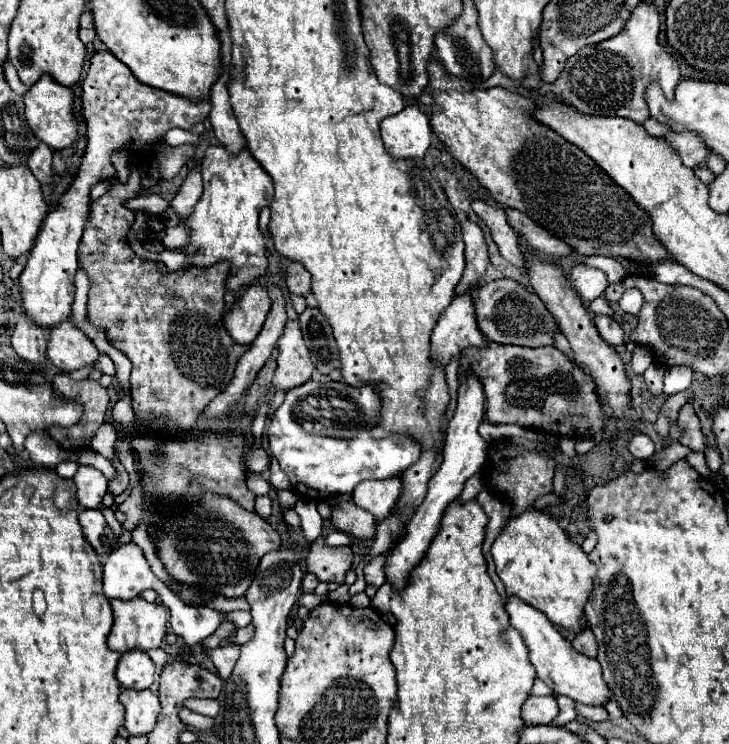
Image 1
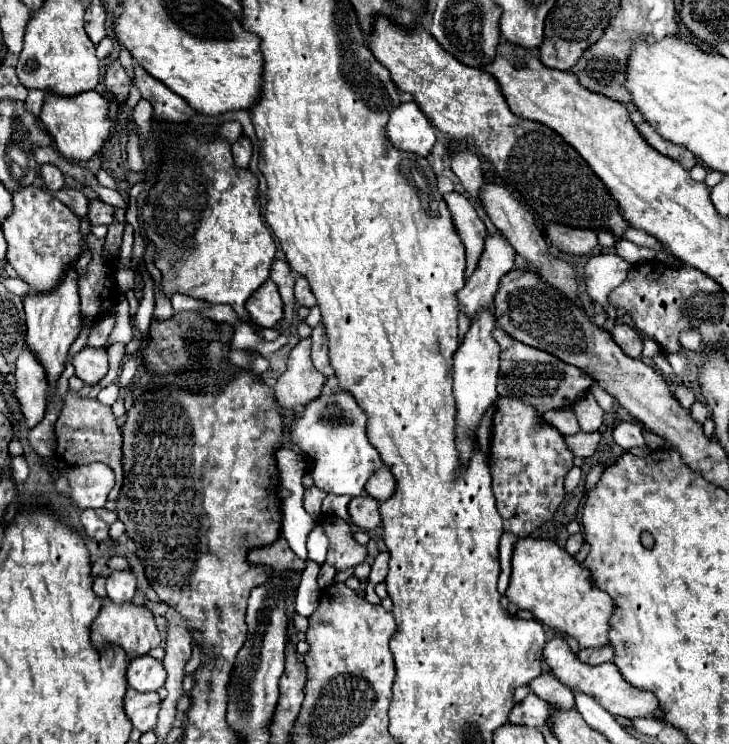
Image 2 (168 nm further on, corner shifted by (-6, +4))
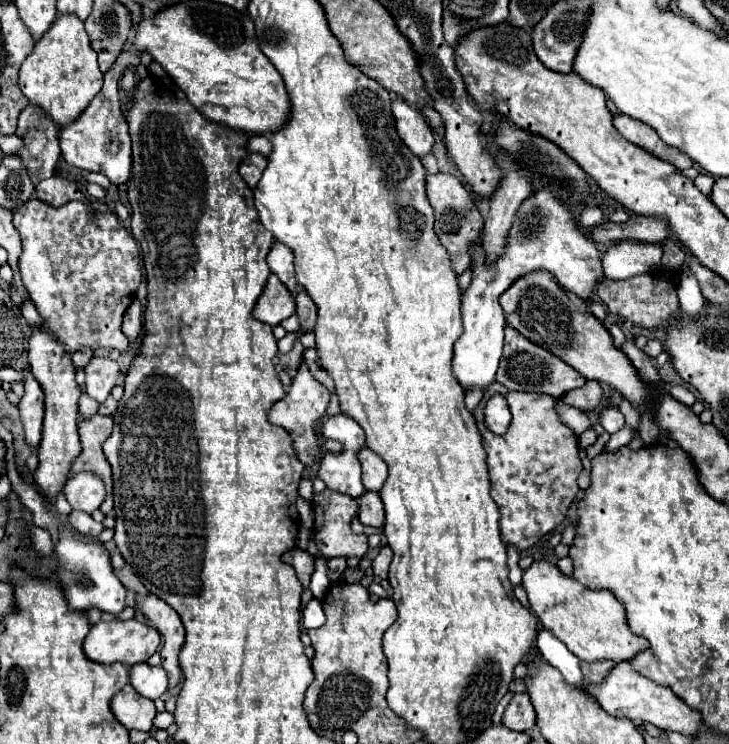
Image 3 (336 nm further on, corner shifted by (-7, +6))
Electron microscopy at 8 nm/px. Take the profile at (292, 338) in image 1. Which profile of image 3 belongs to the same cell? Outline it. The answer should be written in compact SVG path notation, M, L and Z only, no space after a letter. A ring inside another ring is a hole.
M305 362L299 366L297 376L293 378L293 384L287 392L287 396L283 400L279 400L271 412L269 412L269 422L275 426L283 426L291 438L293 438L293 448L297 452L299 462L303 462L305 466L313 466L315 462L321 462L323 458L323 446L317 438L317 428L319 428L319 420L325 418L325 408L329 404L329 392L327 388L323 388L323 384L319 384L307 370Z

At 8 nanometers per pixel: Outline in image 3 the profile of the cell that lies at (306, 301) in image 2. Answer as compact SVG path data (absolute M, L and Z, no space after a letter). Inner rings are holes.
M301 290L295 296L295 302L297 302L297 316L299 316L301 330L311 332L313 326L315 326L315 320L317 320L317 308L315 308L313 300L309 298L309 294L305 290Z

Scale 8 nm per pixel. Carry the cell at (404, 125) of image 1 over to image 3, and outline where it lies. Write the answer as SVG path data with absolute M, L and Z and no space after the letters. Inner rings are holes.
M403 98L393 102L393 116L397 122L397 134L405 142L405 146L419 158L423 158L433 148L433 132L425 120L425 116L409 106Z

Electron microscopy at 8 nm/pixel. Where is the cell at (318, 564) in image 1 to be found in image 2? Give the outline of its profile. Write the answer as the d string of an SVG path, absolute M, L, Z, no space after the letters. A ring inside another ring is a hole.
M322 516L320 520L324 534L330 540L330 548L328 548L328 556L326 562L330 566L334 566L338 572L354 568L358 564L362 564L366 560L366 546L354 542L352 538L352 528L348 522L344 522L338 516Z

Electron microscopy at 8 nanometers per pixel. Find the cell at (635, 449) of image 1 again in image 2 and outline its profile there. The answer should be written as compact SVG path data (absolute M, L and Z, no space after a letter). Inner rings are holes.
M620 422L614 428L614 440L618 446L622 446L624 450L630 448L644 448L646 440L644 440L644 430L640 424L634 422Z

